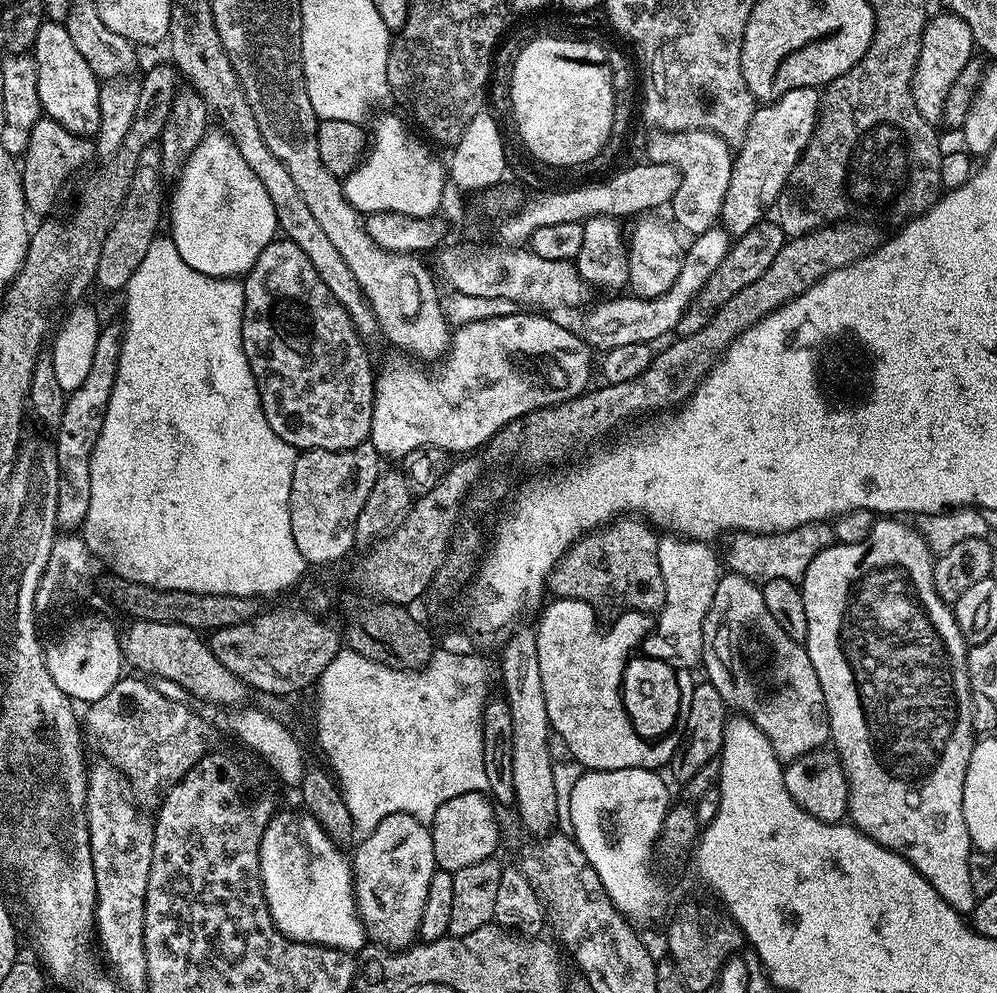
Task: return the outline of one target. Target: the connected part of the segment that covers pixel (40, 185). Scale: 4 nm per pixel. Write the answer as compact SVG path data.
M41 118L30 134L30 142L22 157L20 177L22 178L22 194L29 213L36 218L44 218L56 204L64 183L75 174L79 168L84 168L91 162L93 153L90 151L90 140L87 136L79 136L66 130L58 122Z

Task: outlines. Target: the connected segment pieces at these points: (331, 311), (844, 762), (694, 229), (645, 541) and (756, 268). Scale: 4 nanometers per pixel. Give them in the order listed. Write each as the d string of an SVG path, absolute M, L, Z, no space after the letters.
M277 238L269 242L262 254L258 254L242 283L242 344L260 391L260 404L274 434L297 450L317 448L341 452L365 443L372 425L376 393L374 367L360 341L361 333L352 321L351 314L330 292L330 286L322 282L314 262L310 262L310 258L294 241Z
M880 518L873 523L868 537L862 542L837 544L822 550L810 562L802 583L799 585L802 602L806 606L808 619L808 639L806 647L810 662L818 674L822 694L828 711L828 730L834 751L840 757L840 765L848 779L848 816L851 823L884 848L890 849L915 866L918 872L938 890L938 894L955 912L970 914L976 909L977 896L970 886L970 854L974 851L970 834L967 833L966 819L963 818L963 784L966 782L967 763L974 745L974 725L972 722L972 691L968 681L968 650L962 634L956 625L955 611L945 604L936 593L934 586L933 553L928 551L928 543L920 537L911 523L903 524L900 518Z
M656 130L651 134L653 136L648 140L647 159L653 164L673 164L680 171L680 185L670 205L670 211L676 215L675 223L681 229L684 227L692 238L717 227L722 210L722 198L726 198L726 186L730 186L733 149L718 133L705 130Z
M620 518L585 535L548 576L547 589L559 599L580 599L600 614L659 613L666 602L666 582L662 582L662 566L658 566L660 540L655 534L643 519Z
M770 218L761 220L750 230L746 230L746 234L735 237L731 241L726 258L722 258L718 270L714 270L714 274L706 278L706 284L698 290L690 306L686 306L682 318L678 318L675 335L689 336L702 330L702 326L706 326L706 322L710 322L710 318L714 318L714 314L718 314L718 310L722 310L722 306L726 306L726 302L730 302L730 298L738 294L738 290L750 286L750 282L762 278L762 274L770 270L774 258L778 258L778 250L782 250L784 243L786 243L784 231Z

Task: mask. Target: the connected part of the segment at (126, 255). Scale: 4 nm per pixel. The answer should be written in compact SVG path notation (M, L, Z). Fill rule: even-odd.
M153 143L142 150L142 158L138 158L138 170L134 170L134 178L130 178L130 190L126 190L126 202L122 202L122 210L118 218L114 218L114 226L110 226L106 242L102 242L102 258L98 258L95 279L97 285L119 293L130 282L130 274L138 270L142 258L146 258L150 242L154 242L161 231L160 215L166 212L166 188L164 192L163 182L160 149Z

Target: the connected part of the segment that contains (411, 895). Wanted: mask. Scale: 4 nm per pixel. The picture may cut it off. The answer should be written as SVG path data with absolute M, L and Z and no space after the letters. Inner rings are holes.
M405 812L398 814L390 814L386 818L382 818L382 822L378 822L378 826L370 833L363 837L364 840L360 845L357 843L356 857L351 857L350 863L352 865L352 879L354 881L354 891L356 894L356 910L360 914L360 921L364 923L367 935L372 936L380 944L385 944L388 950L403 950L417 939L420 931L420 923L422 922L422 912L426 906L426 890L430 890L430 878L438 871L436 866L436 859L434 858L434 842L432 841L432 834L429 825L418 819L416 816L411 816Z

